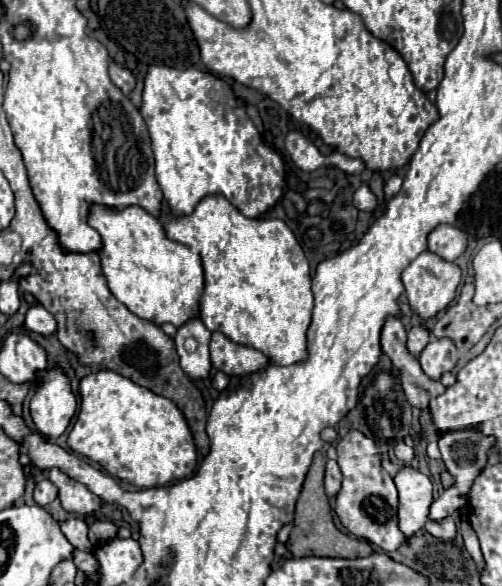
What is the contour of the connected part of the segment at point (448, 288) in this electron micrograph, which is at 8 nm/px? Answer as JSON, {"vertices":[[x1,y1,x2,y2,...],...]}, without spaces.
{"vertices":[[425,250,421,252,405,270,403,270,403,284,409,298,409,306,413,312,417,312,421,318,431,318,443,308,449,306,449,302,455,298,457,286,461,282,461,268,455,262,447,262,441,256]]}

